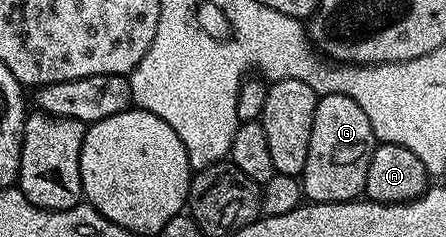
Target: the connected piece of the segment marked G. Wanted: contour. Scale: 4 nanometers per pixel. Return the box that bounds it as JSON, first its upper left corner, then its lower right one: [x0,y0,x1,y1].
[303,94,375,202]

